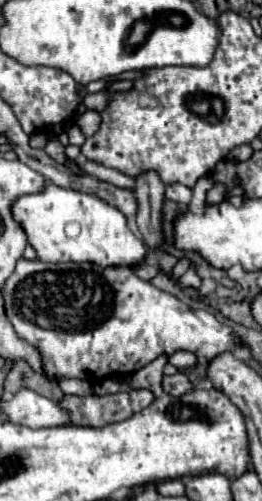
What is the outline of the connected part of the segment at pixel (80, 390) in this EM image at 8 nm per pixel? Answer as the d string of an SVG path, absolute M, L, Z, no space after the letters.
M63 380L63 382L59 382L59 388L65 394L75 394L75 396L89 396L91 394L91 384L87 380Z

